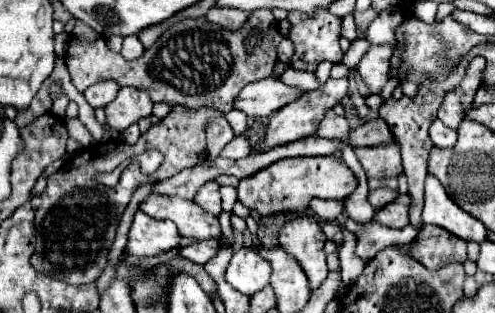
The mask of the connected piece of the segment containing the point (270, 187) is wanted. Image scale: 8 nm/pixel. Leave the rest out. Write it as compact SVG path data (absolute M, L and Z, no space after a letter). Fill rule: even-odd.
M296 157L296 159L282 159L258 171L258 175L240 181L238 185L238 199L258 211L260 215L274 215L284 211L302 213L312 197L320 199L346 199L358 185L358 179L352 169L346 167L342 159L336 157Z

